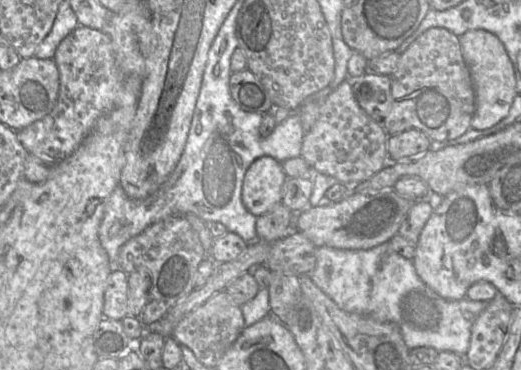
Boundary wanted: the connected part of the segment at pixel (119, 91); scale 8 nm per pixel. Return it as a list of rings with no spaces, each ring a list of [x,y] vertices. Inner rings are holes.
[[[79,25],[61,41],[53,60],[60,82],[56,105],[44,118],[16,132],[29,153],[59,161],[81,146],[101,116],[121,106],[138,105],[143,77],[123,73],[116,64],[109,35],[86,26]]]

